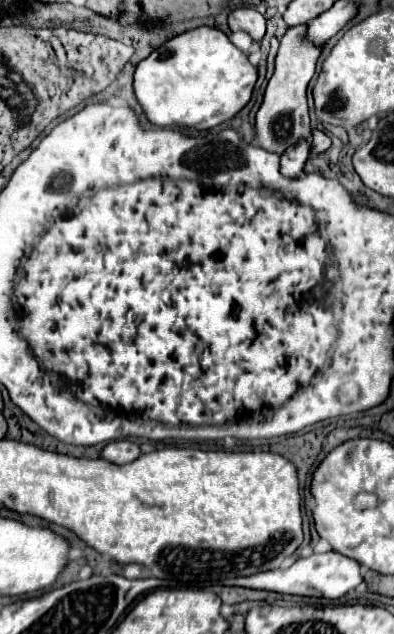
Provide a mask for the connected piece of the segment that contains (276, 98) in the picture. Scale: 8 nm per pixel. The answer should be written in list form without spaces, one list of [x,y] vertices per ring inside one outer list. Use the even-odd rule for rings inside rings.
[[[307,24],[289,26],[281,38],[281,46],[275,58],[275,72],[265,88],[263,104],[255,118],[255,132],[261,148],[269,152],[285,152],[301,138],[311,136],[309,112],[307,112],[307,84],[315,74],[317,58],[323,52],[323,44],[307,40]]]

